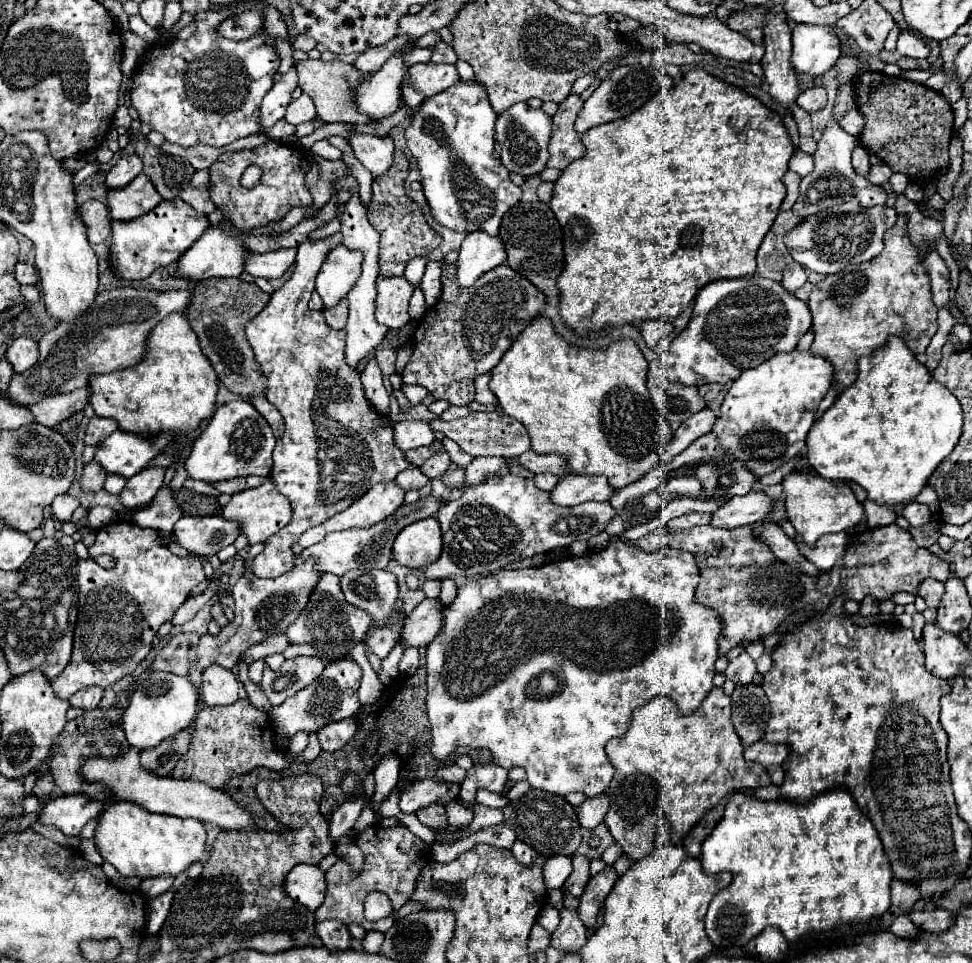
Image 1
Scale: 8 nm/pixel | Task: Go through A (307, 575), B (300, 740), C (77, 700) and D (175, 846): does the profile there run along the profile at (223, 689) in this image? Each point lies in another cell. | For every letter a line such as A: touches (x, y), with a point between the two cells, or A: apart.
A: touches (219, 665)
B: apart
C: apart
D: apart

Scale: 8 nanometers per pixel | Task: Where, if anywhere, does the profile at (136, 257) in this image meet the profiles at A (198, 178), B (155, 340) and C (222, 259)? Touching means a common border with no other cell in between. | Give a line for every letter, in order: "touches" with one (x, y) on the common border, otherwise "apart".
A: touches (192, 206)
B: apart
C: touches (193, 244)

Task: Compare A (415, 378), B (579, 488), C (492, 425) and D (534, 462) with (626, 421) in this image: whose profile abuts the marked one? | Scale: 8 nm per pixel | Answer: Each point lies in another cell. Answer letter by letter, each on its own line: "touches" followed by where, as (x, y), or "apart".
A: touches (513, 340)
B: touches (596, 474)
C: touches (518, 422)
D: touches (554, 453)

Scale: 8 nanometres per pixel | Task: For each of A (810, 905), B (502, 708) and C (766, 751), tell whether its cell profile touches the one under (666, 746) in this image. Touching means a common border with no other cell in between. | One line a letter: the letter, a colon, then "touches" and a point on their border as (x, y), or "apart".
A: touches (737, 792)
B: touches (631, 720)
C: touches (743, 756)

